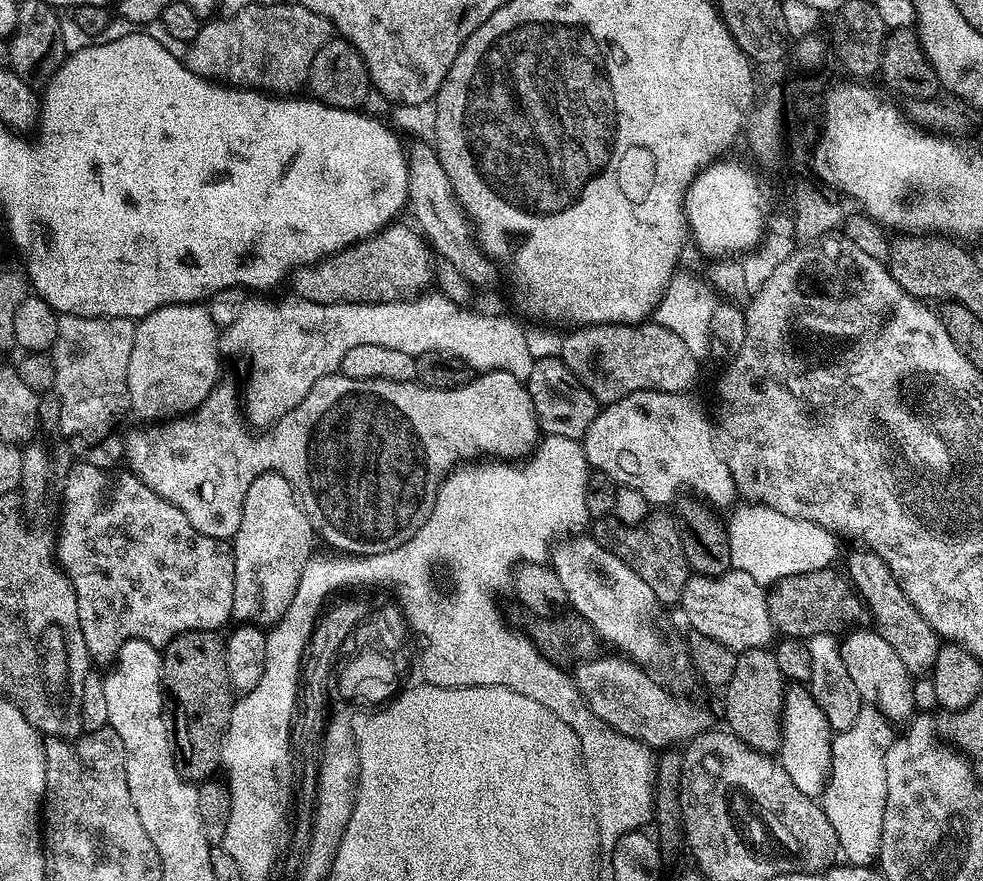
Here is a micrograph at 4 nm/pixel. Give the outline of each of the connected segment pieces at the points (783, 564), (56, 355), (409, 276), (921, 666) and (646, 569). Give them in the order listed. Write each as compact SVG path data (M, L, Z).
M748 506L740 524L727 525L732 568L750 574L758 583L771 586L790 574L802 574L835 565L835 532L827 532L814 522L790 518L773 508Z
M60 316L58 338L50 355L56 371L54 396L60 399L60 428L66 435L95 437L96 428L110 423L119 412L129 411L126 370L135 333L136 324L126 318Z
M393 222L381 232L376 232L365 240L359 240L349 248L344 248L341 252L319 262L297 267L290 276L291 291L301 300L319 304L390 304L423 293L429 287L427 284L432 284L434 280L433 249L425 243L415 227L407 228L406 225L399 223Z
M871 550L859 551L849 558L846 576L851 587L860 593L860 599L868 607L875 632L882 638L886 638L886 642L894 649L894 654L902 658L902 666L906 666L906 670L911 672L913 677L927 677L933 671L936 656L941 650L941 637L936 635L930 622L926 622L926 618L918 614L910 598L906 598L890 566L886 566L886 562L882 562L882 558L878 558L878 554L874 554Z
M653 511L646 520L635 527L624 524L614 515L601 516L595 521L594 538L602 547L611 548L616 555L622 557L632 567L634 574L638 574L638 578L642 578L642 582L646 582L646 586L654 590L661 605L675 605L684 593L690 575L688 552L686 547L684 548L683 538L680 537L682 528L677 517L667 516L664 512L667 511Z

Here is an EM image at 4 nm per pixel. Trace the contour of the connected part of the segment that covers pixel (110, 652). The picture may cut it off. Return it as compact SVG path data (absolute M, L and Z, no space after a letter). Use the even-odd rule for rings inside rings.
M83 462L73 463L72 469L68 471L68 477L62 481L64 488L64 505L60 508L60 537L54 540L54 555L58 561L58 567L64 571L78 602L78 618L82 626L82 638L86 638L86 650L93 661L100 664L111 665L120 653L121 646L127 640L141 640L150 642L158 649L170 643L175 636L181 636L183 632L216 632L220 630L227 620L233 619L232 607L234 606L234 554L231 543L210 538L194 526L190 526L190 518L178 510L170 502L166 502L150 486L146 486L131 471L109 470L90 466Z

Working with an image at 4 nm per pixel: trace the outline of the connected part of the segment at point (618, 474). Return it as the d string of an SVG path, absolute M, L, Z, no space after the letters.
M646 390L630 392L621 400L601 407L600 413L588 428L588 433L582 437L584 456L589 465L597 472L605 472L617 485L638 490L652 506L668 506L664 504L677 499L676 491L679 488L697 488L701 492L697 493L714 506L737 499L734 478L724 457L720 455L709 413L707 416L690 397L691 395L678 392Z

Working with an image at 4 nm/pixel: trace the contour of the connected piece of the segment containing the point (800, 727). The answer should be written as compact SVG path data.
M802 684L791 685L784 695L778 758L794 786L807 796L819 797L827 787L832 770L833 737L829 720L811 691Z

